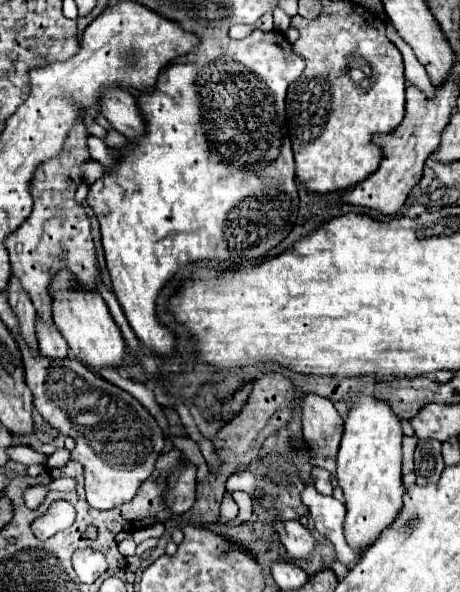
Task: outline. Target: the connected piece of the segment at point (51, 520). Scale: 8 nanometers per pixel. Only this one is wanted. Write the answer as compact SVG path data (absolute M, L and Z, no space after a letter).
M62 500L56 501L46 515L38 517L32 523L32 533L40 541L46 541L54 533L58 533L62 529L68 529L74 523L74 517L76 517L76 511L74 511L74 507L71 507L70 503Z

